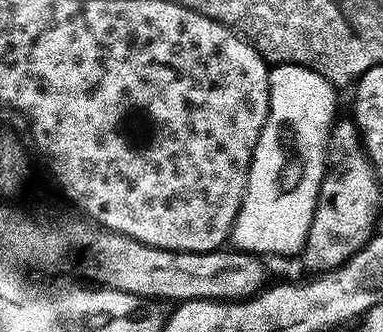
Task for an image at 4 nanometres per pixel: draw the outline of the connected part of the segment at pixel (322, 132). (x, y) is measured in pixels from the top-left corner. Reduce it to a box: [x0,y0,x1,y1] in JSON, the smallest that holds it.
[231,65,337,256]

